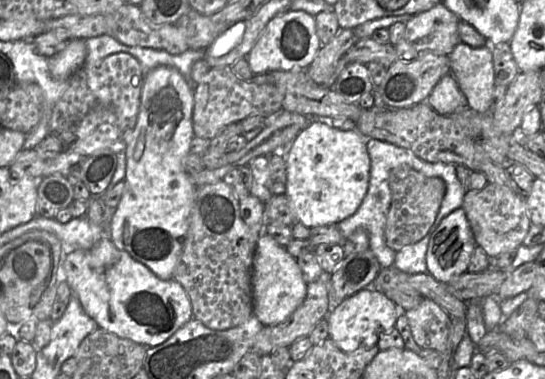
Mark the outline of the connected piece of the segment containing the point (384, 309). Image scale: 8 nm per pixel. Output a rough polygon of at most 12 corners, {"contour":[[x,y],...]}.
{"contour":[[373,287],[346,297],[326,317],[345,353],[377,345],[400,312]]}

